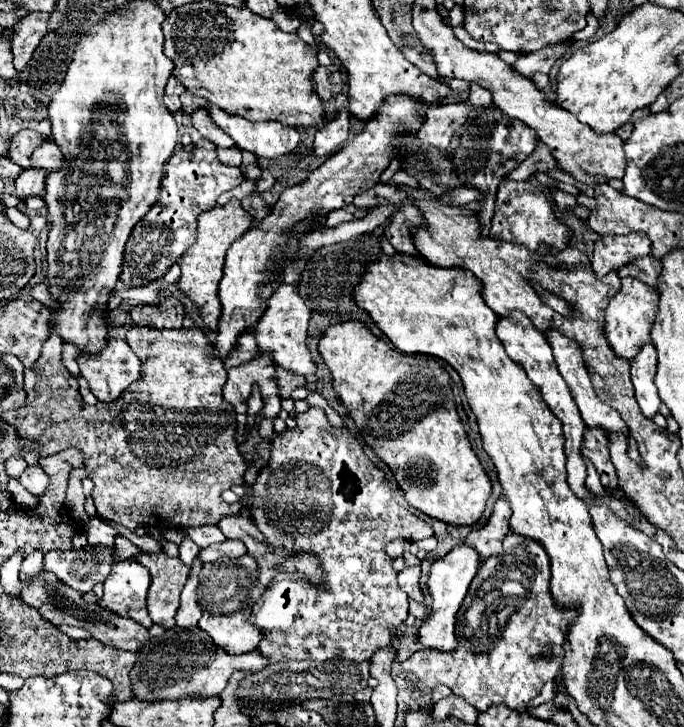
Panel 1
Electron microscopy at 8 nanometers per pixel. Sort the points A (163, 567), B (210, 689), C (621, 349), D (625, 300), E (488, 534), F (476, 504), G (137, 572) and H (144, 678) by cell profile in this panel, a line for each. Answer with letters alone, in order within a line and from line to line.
A
B H
C D
E
F
G

